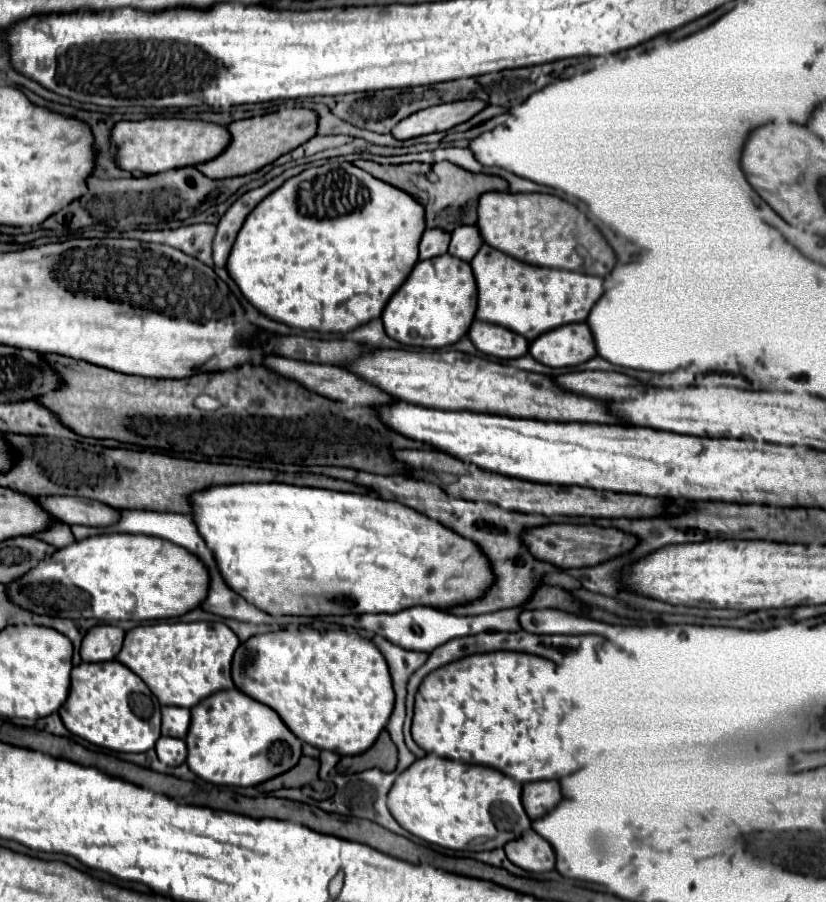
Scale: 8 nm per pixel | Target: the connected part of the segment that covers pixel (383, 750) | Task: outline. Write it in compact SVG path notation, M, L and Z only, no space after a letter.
M383 731L377 743L373 743L365 753L357 757L341 757L339 761L339 767L343 767L343 771L347 773L359 773L373 767L381 771L395 771L395 765L397 765L397 749L391 743L391 737L387 735L387 731Z

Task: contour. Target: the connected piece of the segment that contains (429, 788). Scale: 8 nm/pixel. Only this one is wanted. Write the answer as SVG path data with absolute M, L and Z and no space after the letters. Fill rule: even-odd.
M425 755L417 759L411 767L397 775L389 795L387 807L395 821L409 831L411 835L455 851L481 851L483 841L491 841L489 845L503 847L507 841L507 833L497 827L491 815L493 803L505 803L505 795L509 795L509 787L515 785L515 779L485 767L485 765L467 765L435 755ZM497 827L497 837L493 843L493 829Z

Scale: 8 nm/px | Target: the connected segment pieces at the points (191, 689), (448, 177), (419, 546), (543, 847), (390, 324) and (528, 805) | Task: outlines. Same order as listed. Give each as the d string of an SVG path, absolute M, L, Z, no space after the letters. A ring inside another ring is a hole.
M155 623L155 625L139 625L129 629L125 635L123 649L115 657L119 663L129 667L135 675L139 675L145 685L153 691L161 705L177 705L177 707L193 707L199 699L213 695L219 689L231 689L231 657L239 647L237 635L225 623Z
M441 161L441 163L435 163L433 165L433 175L435 175L435 183L431 185L433 189L429 191L431 193L431 201L429 205L425 207L427 211L427 227L443 227L445 231L453 231L455 229L455 223L457 225L475 225L477 223L477 201L483 193L487 191L507 191L509 183L501 177L495 177L495 175L485 175L485 173L471 173L471 171L465 171L463 167L459 165L453 165L449 161ZM467 207L467 211L465 211ZM447 211L449 211L449 223L447 223Z
M239 483L227 487L211 487L207 491L199 491L195 499L195 523L205 539L207 547L213 551L219 571L227 585L243 595L255 607L267 611L269 615L361 615L361 613L397 613L407 607L427 605L435 609L451 609L455 605L467 605L483 597L485 591L495 583L495 575L487 555L473 543L471 539L463 539L459 533L443 527L439 521L429 519L427 515L419 515L411 511L411 507L395 501L385 501L371 495L357 495L357 493L339 493L327 489L311 489L311 487L297 487L285 483Z
M527 829L519 839L513 839L503 849L507 859L525 871L545 873L555 869L553 847L533 829Z
M439 255L435 259L419 261L405 283L395 291L383 309L383 325L391 339L427 349L441 349L457 343L475 319L477 285L473 269L467 261L453 255Z
M535 781L523 785L523 807L533 813L533 817L543 817L561 801L561 791L557 781ZM529 789L529 791L527 791ZM529 793L529 799L527 799Z

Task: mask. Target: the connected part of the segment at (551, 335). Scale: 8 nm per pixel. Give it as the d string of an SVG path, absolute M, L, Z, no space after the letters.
M569 323L539 335L529 353L549 367L573 367L597 355L595 341L587 323Z

